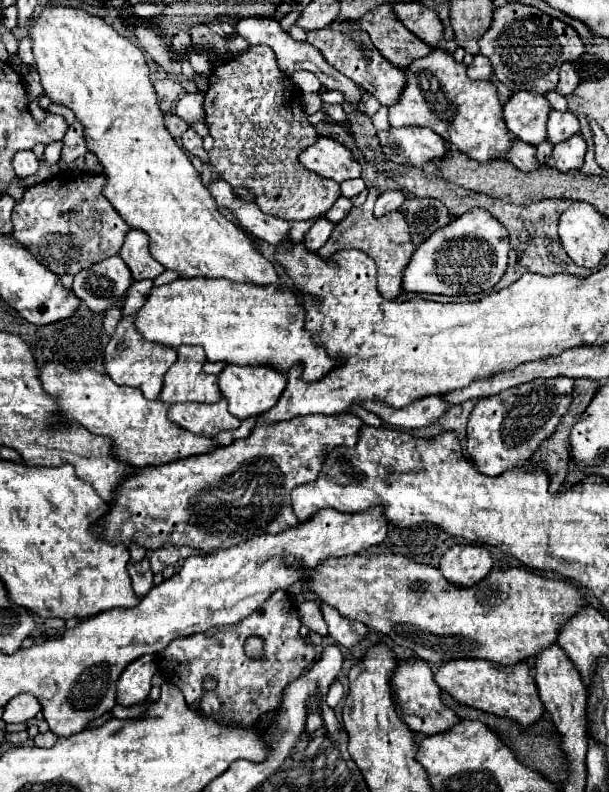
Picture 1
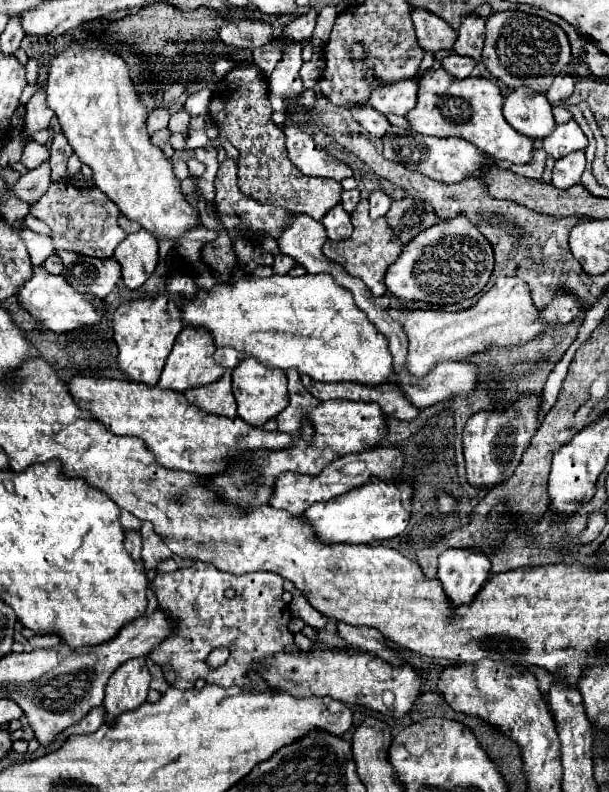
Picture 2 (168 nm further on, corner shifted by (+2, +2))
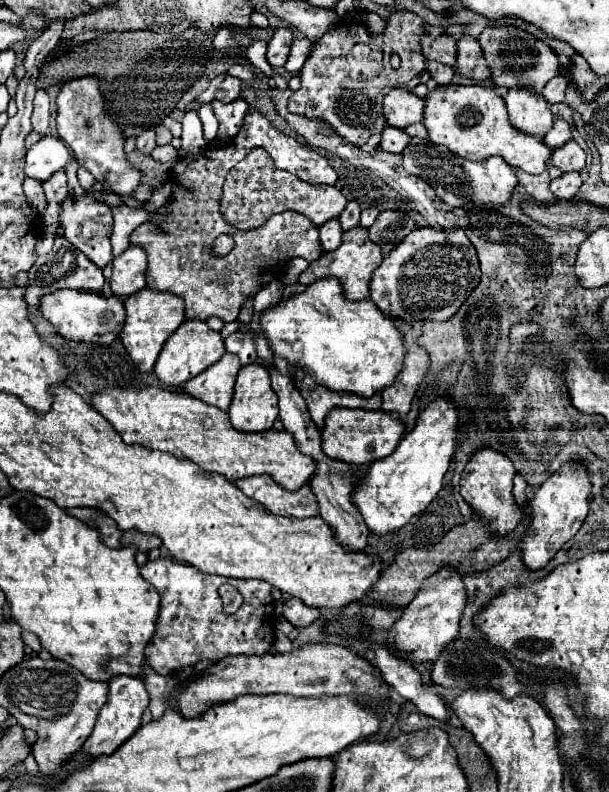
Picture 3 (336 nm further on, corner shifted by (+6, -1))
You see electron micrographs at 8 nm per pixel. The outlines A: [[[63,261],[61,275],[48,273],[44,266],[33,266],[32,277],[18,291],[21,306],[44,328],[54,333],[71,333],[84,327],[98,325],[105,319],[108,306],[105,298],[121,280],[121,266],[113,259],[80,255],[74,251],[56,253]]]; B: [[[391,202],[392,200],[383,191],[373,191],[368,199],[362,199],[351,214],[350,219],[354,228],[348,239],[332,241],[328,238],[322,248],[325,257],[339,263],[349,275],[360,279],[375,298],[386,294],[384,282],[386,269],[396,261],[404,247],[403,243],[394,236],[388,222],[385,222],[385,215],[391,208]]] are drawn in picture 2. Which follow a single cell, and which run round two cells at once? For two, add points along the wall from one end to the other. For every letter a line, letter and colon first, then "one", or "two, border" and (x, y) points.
A: two, border (60, 276), (76, 290), (92, 294), (103, 300)
B: two, border (368, 199), (368, 213), (373, 218), (381, 216), (384, 218)

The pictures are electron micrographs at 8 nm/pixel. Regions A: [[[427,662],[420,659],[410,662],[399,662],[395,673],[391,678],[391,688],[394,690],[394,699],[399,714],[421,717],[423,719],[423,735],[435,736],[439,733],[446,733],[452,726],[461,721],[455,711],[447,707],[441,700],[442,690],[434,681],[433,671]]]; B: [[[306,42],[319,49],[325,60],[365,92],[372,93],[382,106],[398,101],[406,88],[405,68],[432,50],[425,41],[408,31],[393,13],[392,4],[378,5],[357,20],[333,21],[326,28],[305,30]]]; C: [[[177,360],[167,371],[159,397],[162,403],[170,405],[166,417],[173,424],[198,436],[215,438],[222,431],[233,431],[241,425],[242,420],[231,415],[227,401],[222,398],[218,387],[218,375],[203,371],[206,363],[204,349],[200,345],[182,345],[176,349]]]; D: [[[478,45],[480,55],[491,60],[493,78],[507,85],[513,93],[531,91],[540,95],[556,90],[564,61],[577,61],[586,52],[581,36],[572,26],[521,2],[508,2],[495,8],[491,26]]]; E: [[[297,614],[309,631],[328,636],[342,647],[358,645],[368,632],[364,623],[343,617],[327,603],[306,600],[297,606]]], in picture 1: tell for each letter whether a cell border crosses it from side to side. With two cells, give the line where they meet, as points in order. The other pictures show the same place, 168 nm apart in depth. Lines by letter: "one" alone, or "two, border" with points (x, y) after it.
A: one
B: two, border (356, 20), (359, 27), (367, 33), (372, 44), (392, 64), (404, 70)
C: two, border (221, 398), (213, 404), (193, 402), (175, 403), (170, 406)
D: one
E: two, border (320, 602), (319, 608), (327, 627), (328, 635)

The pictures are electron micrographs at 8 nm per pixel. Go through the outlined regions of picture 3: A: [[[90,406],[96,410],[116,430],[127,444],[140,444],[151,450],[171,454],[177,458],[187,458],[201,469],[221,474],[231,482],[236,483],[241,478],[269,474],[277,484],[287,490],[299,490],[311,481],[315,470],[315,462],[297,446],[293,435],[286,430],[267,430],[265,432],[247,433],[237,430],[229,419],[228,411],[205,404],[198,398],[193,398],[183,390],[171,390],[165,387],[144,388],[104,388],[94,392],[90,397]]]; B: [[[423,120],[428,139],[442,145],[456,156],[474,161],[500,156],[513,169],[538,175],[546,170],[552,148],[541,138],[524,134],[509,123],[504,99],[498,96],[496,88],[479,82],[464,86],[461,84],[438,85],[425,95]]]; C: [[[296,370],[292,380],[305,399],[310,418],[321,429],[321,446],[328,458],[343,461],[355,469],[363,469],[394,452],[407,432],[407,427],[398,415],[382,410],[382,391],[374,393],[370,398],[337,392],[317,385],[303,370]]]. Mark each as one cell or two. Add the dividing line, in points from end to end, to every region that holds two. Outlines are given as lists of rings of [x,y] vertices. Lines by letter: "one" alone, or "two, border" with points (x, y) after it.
A: one
B: one
C: two, border (381, 410), (335, 406), (324, 416), (320, 428)

